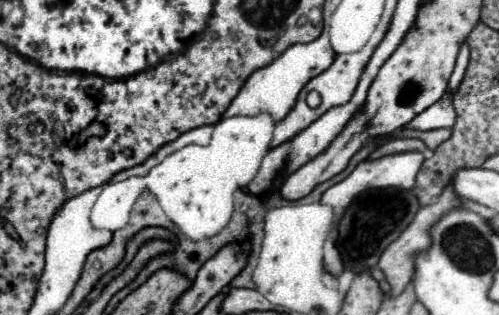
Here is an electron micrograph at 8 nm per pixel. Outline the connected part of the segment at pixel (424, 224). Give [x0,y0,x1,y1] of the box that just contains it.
[378,185,456,297]

